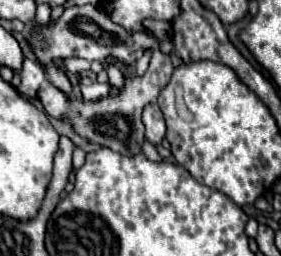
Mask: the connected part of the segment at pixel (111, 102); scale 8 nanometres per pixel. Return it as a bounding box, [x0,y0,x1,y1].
[37,51,173,153]

